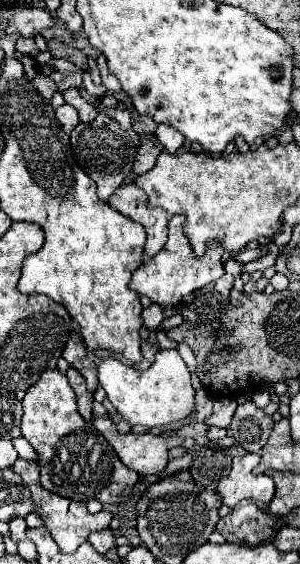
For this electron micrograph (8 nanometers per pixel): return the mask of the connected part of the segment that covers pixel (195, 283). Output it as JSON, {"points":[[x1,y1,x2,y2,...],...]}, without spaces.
{"points":[[181,214,173,216,169,220,169,240,163,246,161,252,157,252,151,260,147,258,135,272,131,278,131,288,137,294,145,294,151,298,151,302,159,304,159,306,173,306,177,304,185,294,191,294,197,288,203,288,209,282,215,282,217,278,223,276,223,246,219,244,219,240,211,240,207,252,201,258,195,258,191,252,191,244,185,236,185,232,181,230,181,222,185,218]]}

